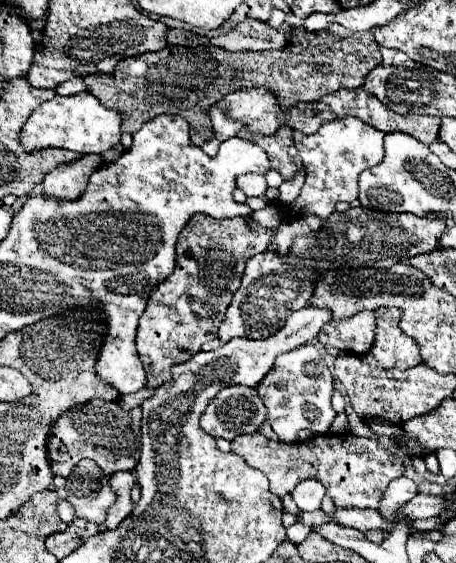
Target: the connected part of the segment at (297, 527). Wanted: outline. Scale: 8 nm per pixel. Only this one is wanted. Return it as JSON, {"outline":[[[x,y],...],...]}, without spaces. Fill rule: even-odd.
{"outline":[[[294,523],[292,527],[286,529],[286,536],[292,543],[300,543],[300,541],[304,541],[312,531],[314,531],[312,527],[306,527],[306,525],[302,525],[302,523]]]}

